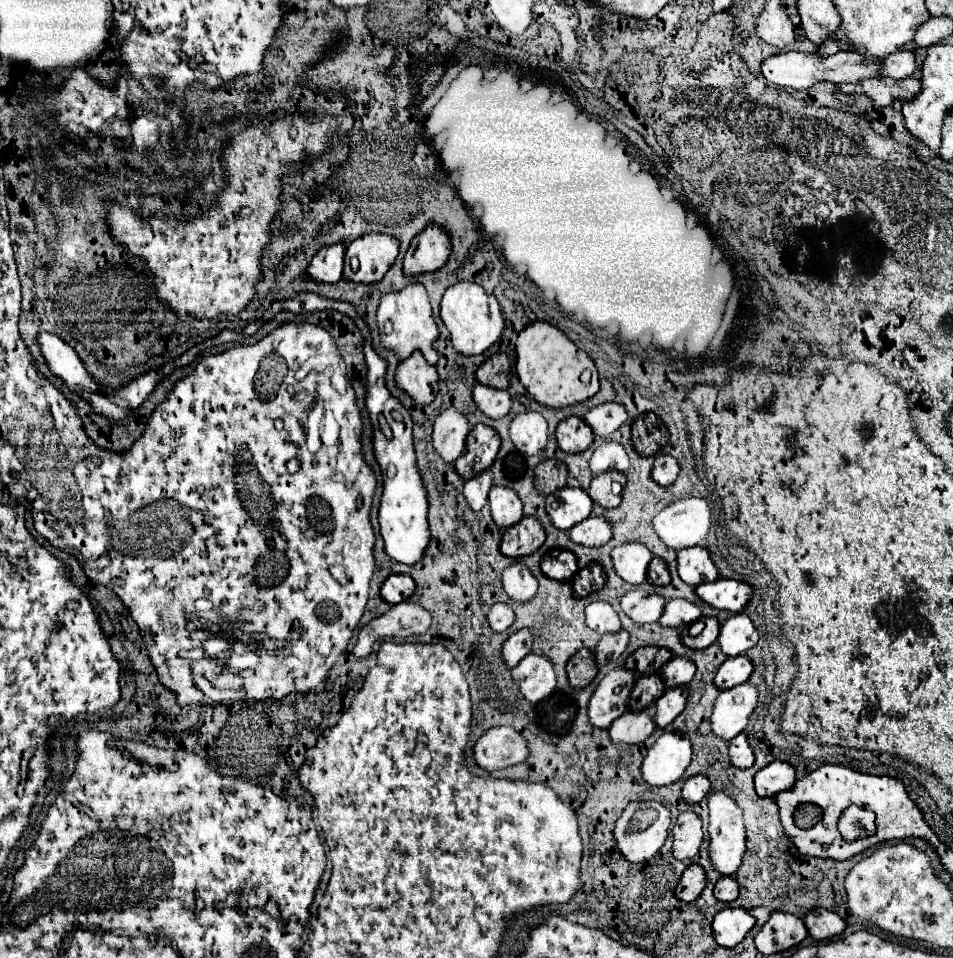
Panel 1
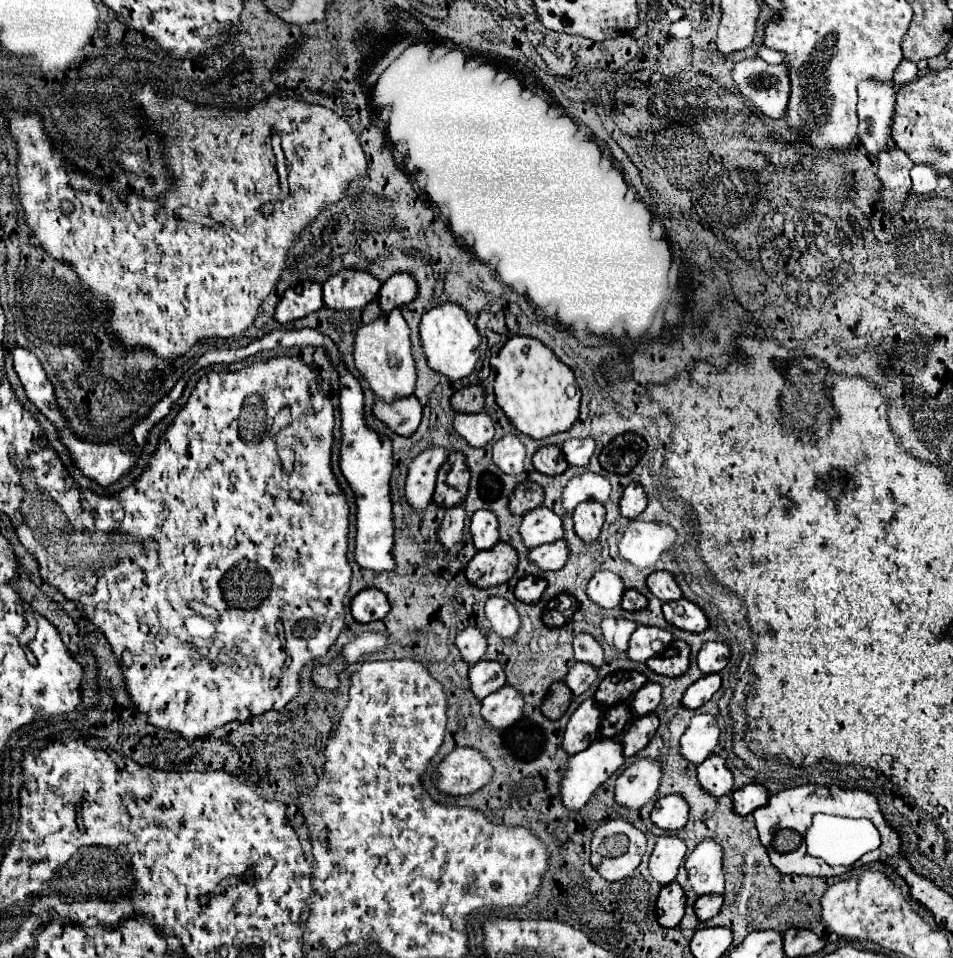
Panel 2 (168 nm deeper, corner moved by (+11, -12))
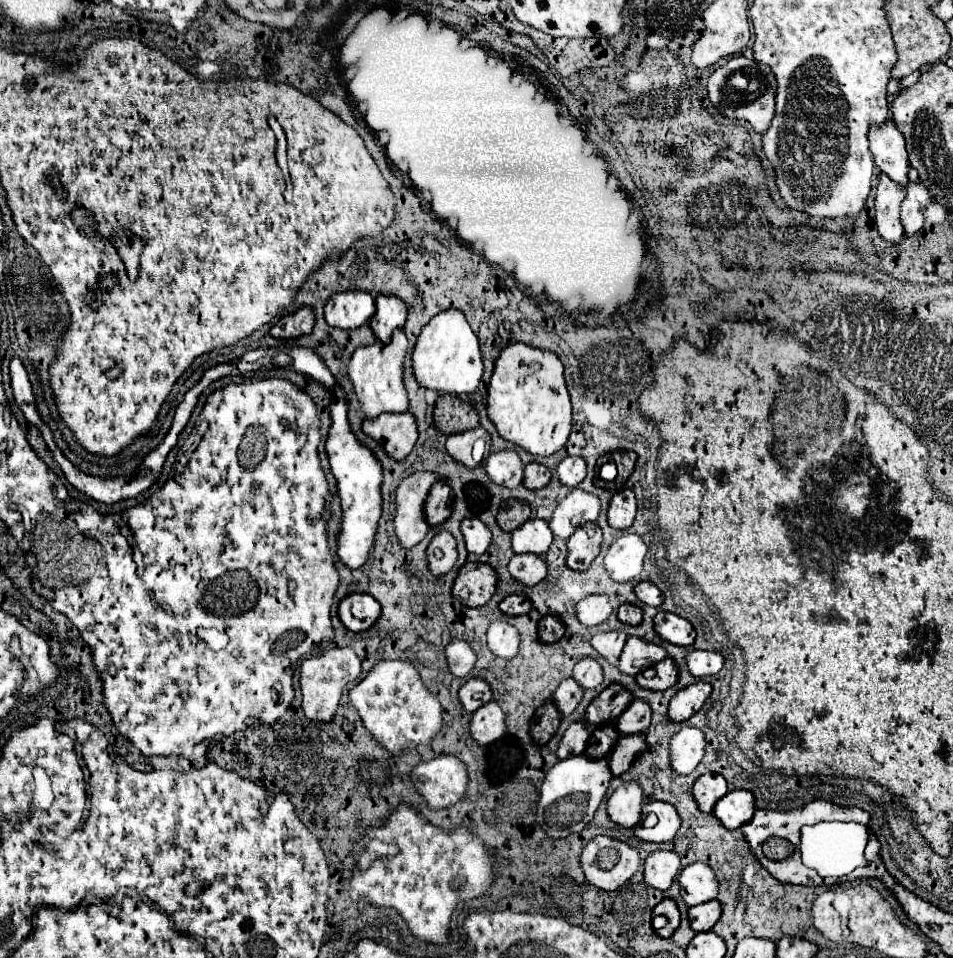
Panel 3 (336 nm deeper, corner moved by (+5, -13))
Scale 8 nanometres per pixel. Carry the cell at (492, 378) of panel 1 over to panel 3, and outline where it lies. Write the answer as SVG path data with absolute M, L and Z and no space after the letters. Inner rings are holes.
M440 395L436 399L434 421L436 427L446 435L468 431L480 425L478 411L474 409L474 405L456 395Z

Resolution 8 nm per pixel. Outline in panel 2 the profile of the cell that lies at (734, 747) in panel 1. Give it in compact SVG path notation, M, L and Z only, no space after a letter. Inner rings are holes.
M708 756L698 768L698 784L704 788L704 792L708 792L710 796L724 796L732 792L734 786L734 778L732 772L726 768L724 760L718 756Z

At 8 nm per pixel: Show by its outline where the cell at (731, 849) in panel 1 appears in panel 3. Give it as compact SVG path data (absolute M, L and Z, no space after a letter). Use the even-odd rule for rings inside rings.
M702 861L690 863L688 867L682 869L678 881L680 881L682 899L686 901L688 907L706 903L710 899L716 899L718 895L718 881L708 863Z

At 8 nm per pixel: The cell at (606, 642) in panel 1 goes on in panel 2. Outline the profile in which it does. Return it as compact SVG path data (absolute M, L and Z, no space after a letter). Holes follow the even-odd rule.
M576 662L570 670L568 670L568 676L564 678L564 684L570 688L572 696L580 696L582 692L588 690L588 686L596 680L598 676L598 670L592 668L590 664L584 664L584 662Z

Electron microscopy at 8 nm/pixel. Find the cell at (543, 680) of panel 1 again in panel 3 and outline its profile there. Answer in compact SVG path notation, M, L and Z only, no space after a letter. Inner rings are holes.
M498 701L482 705L470 721L470 733L480 745L490 745L506 735L506 715Z

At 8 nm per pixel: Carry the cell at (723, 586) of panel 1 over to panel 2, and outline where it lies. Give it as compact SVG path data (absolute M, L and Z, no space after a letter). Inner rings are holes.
M674 600L674 602L666 602L662 606L662 612L664 612L664 618L668 624L680 628L680 630L686 630L686 632L704 632L708 628L708 620L704 616L704 612L688 602L688 600Z

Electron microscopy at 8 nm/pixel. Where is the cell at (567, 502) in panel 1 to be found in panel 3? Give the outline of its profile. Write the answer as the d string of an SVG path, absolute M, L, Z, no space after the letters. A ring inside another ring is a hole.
M528 519L522 527L512 531L514 553L536 553L544 555L554 541L550 523L544 519Z

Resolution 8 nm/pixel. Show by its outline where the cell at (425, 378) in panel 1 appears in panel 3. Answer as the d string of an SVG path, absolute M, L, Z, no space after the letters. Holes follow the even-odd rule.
M406 411L406 413L382 413L374 419L364 419L362 429L364 433L372 435L374 439L380 439L384 443L384 449L394 457L394 459L404 459L414 443L418 441L418 425L414 421L416 417Z

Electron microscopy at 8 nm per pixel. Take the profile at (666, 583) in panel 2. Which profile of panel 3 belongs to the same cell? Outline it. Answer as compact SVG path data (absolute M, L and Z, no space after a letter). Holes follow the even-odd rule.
M640 581L636 587L634 587L638 599L646 605L654 605L654 607L660 607L664 597L662 597L662 591L652 583L652 581Z

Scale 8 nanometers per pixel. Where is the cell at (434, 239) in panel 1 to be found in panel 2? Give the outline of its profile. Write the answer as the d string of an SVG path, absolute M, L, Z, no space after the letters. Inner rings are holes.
M394 274L386 282L382 282L378 302L382 314L388 314L392 308L402 308L404 304L416 298L416 282L410 274Z

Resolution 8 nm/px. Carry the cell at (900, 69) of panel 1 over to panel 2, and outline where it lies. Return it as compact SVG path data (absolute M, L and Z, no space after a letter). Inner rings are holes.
M866 80L858 86L858 118L860 118L858 140L874 156L888 150L892 144L890 128L892 128L892 120L894 120L894 96L896 96L894 82L874 84L874 80Z

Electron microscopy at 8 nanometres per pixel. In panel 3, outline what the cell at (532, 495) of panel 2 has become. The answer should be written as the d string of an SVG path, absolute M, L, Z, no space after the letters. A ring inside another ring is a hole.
M506 499L498 513L498 525L504 531L518 529L526 519L530 519L532 507L522 499Z

